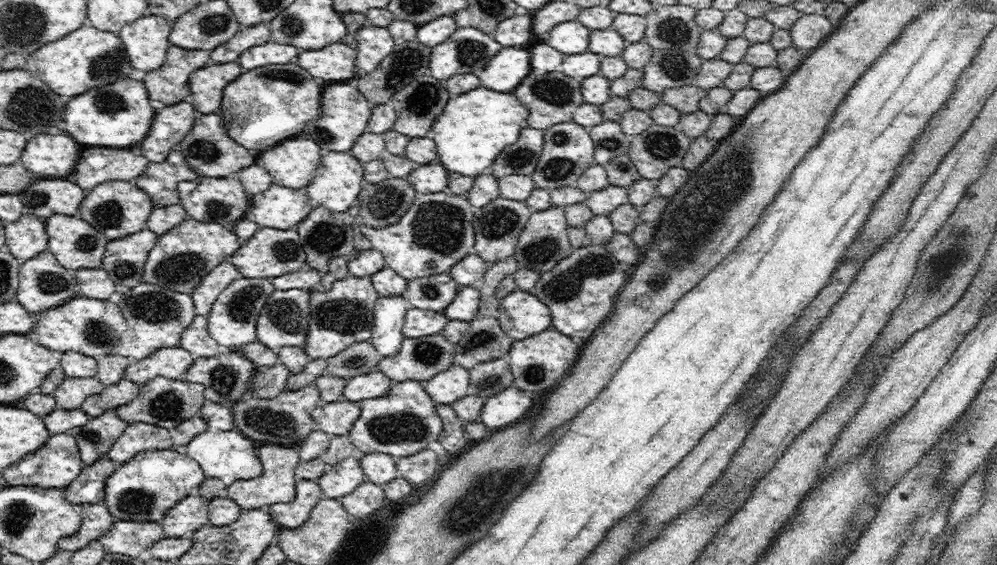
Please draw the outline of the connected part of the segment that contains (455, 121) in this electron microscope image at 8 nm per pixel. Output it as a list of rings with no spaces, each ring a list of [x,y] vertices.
[[[480,86],[458,96],[458,100],[448,102],[444,114],[431,128],[437,156],[446,170],[473,178],[484,173],[491,174],[491,166],[497,156],[519,139],[520,130],[527,124],[528,108],[520,104],[512,92],[506,94]]]

